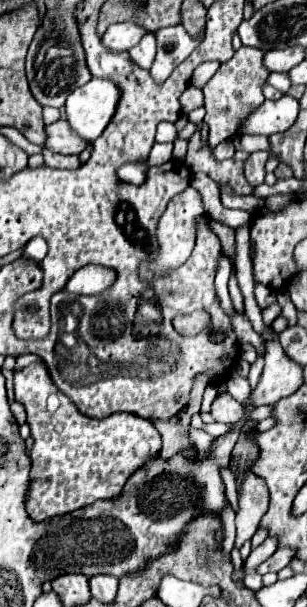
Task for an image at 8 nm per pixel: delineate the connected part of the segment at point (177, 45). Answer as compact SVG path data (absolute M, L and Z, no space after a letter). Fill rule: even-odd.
M176 24L174 28L160 28L156 36L158 54L150 68L150 74L154 76L156 84L162 84L170 72L192 54L192 50L202 42L202 36L190 36L182 24Z

